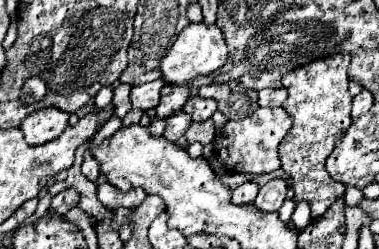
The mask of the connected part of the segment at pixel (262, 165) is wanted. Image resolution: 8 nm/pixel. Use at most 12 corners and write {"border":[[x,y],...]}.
{"border":[[283,108],[229,120],[213,140],[229,172],[281,168]]}

